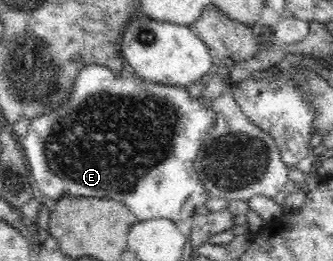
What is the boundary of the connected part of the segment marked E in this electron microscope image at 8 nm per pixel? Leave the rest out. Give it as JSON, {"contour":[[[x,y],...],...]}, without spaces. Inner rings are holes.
{"contour":[[[94,63],[86,65],[86,67],[82,67],[78,71],[78,77],[74,81],[74,93],[70,95],[70,99],[62,107],[58,107],[52,113],[47,112],[45,115],[32,119],[30,131],[28,131],[28,135],[26,135],[20,145],[21,148],[24,148],[24,153],[32,170],[30,176],[36,187],[43,193],[44,198],[56,200],[62,197],[108,198],[126,204],[139,221],[160,218],[177,222],[178,220],[187,220],[192,217],[196,208],[204,205],[209,197],[204,184],[200,182],[198,174],[196,174],[195,161],[202,143],[206,141],[206,137],[214,129],[214,125],[216,125],[216,113],[210,108],[208,102],[205,99],[192,97],[186,88],[146,81],[130,69],[118,75],[111,69]]]}

